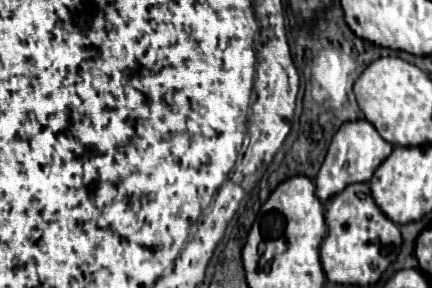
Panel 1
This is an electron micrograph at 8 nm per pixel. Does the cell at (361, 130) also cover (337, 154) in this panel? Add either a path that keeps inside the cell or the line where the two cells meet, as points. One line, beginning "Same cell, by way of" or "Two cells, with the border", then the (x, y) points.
Same cell, by way of (343, 146)

